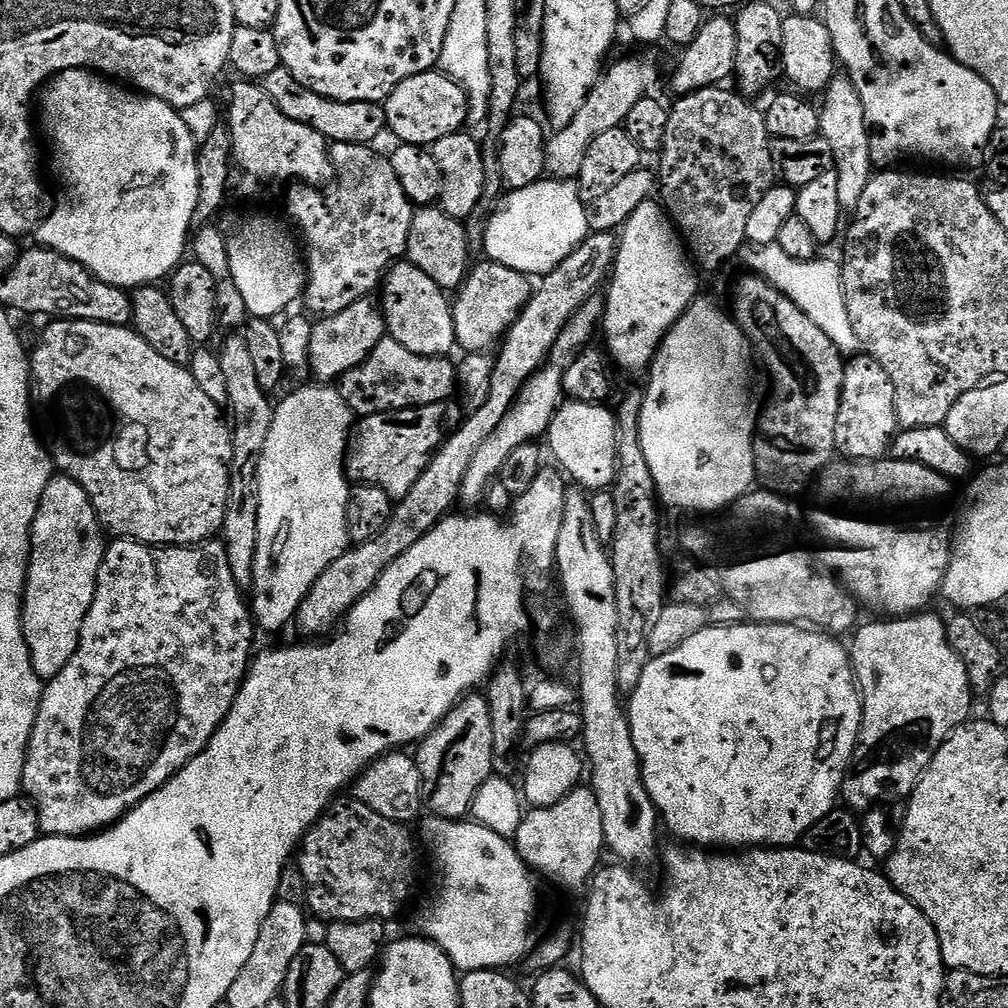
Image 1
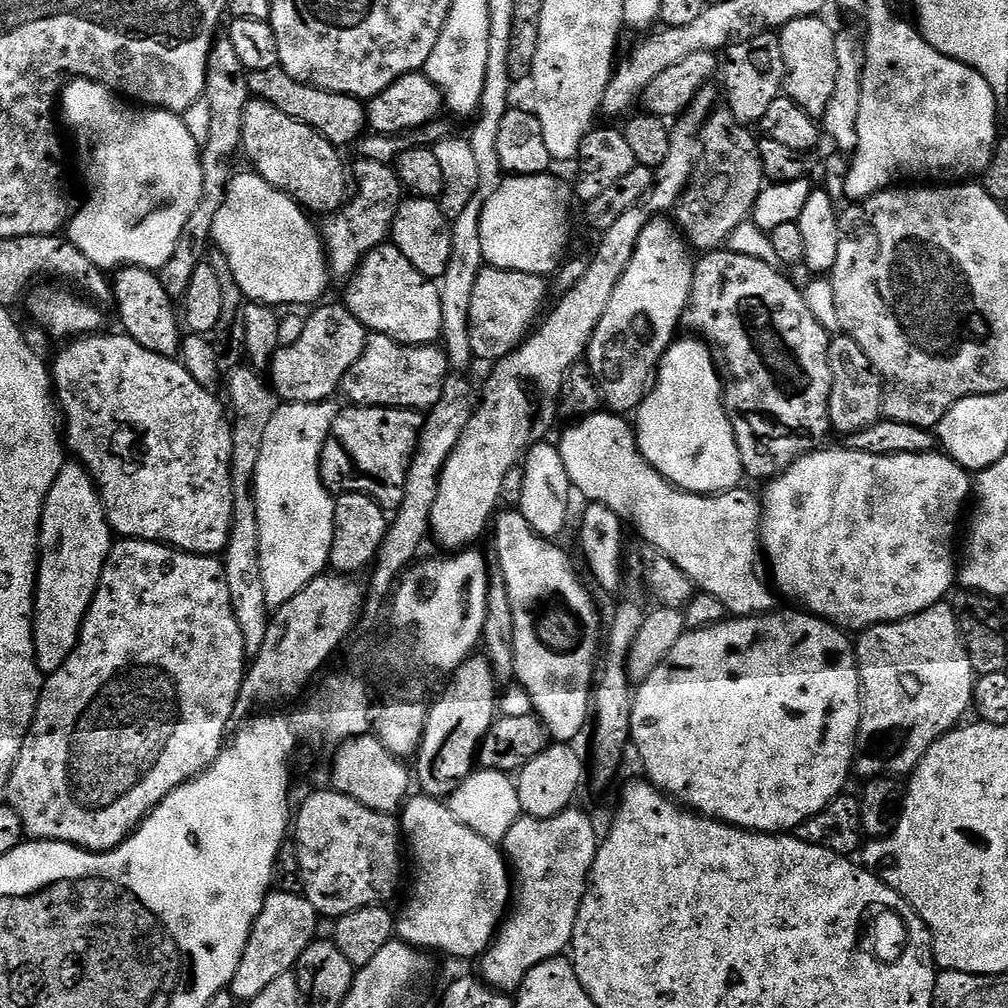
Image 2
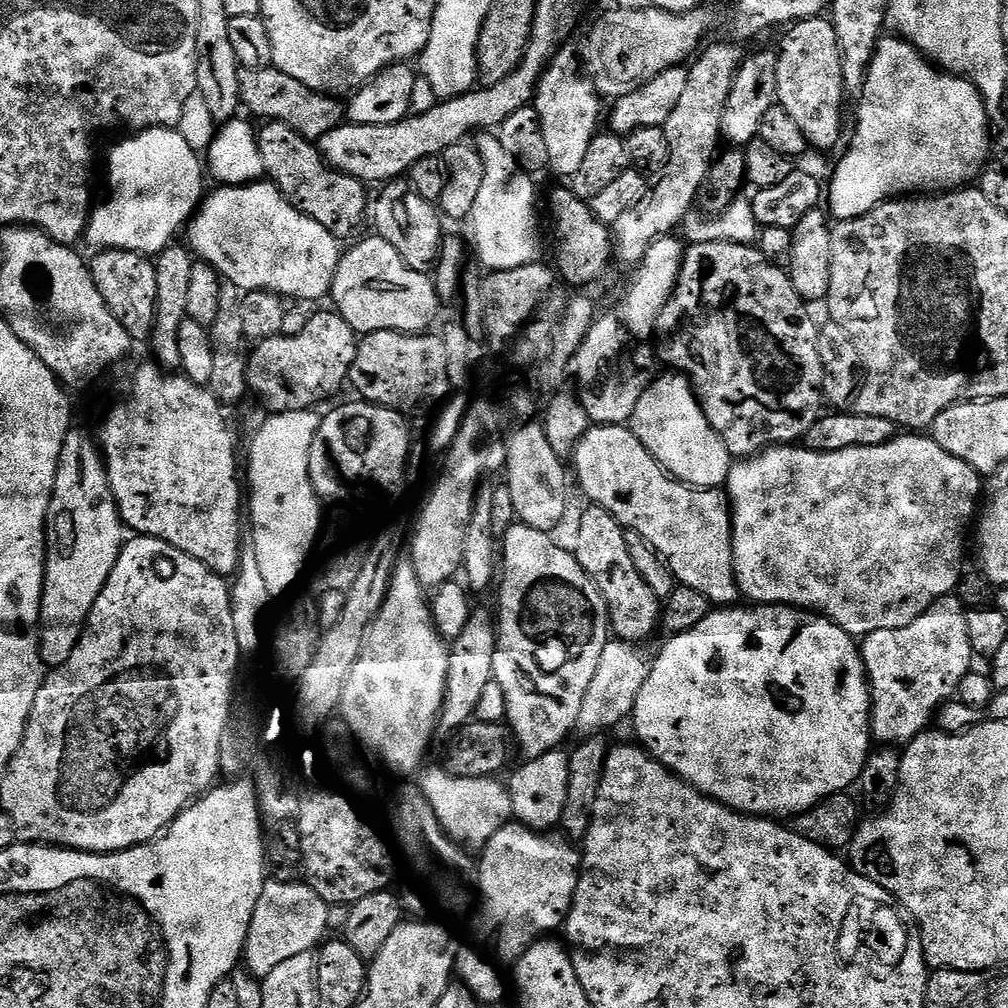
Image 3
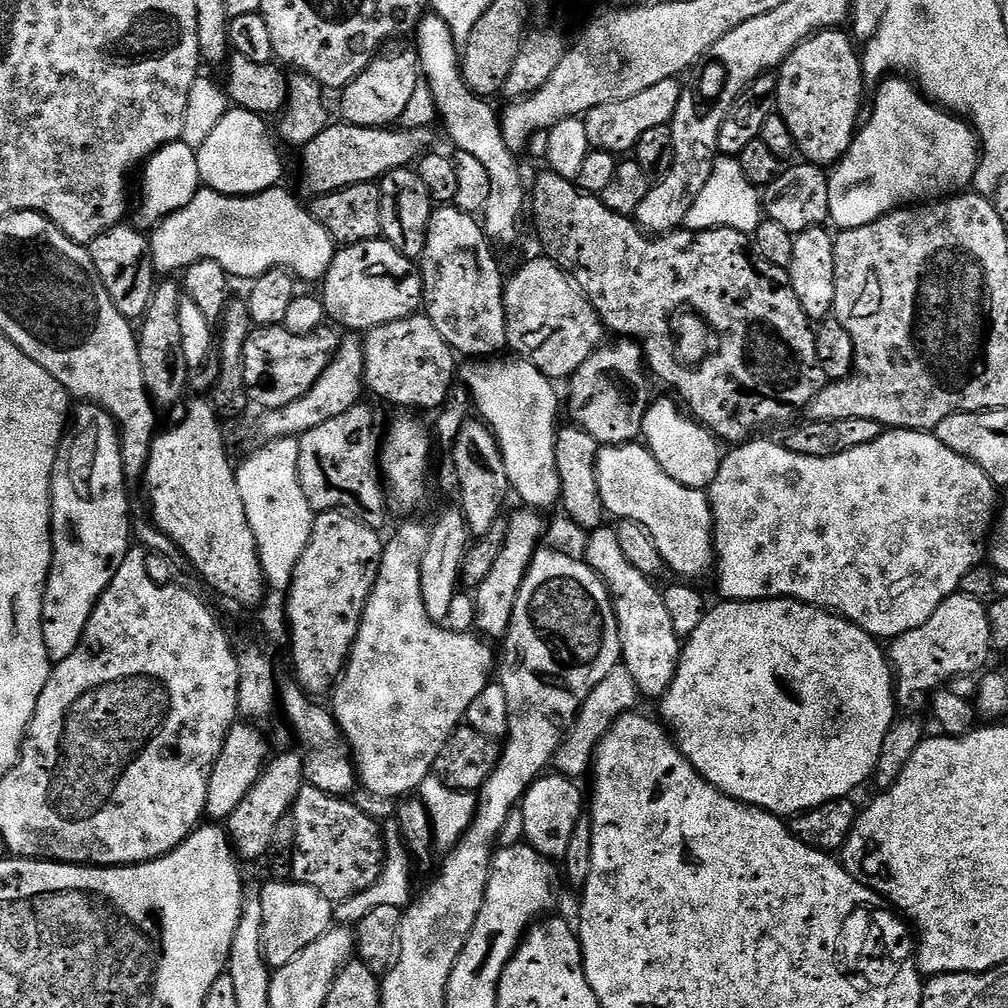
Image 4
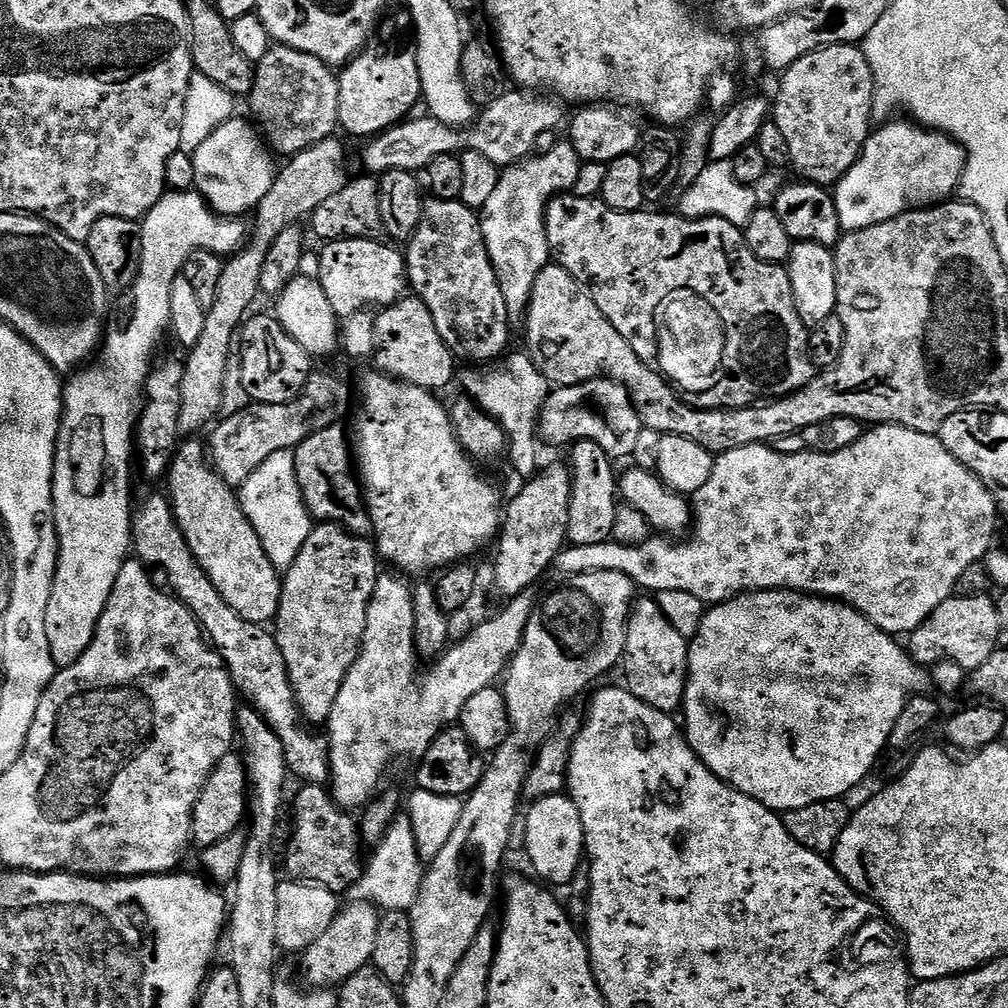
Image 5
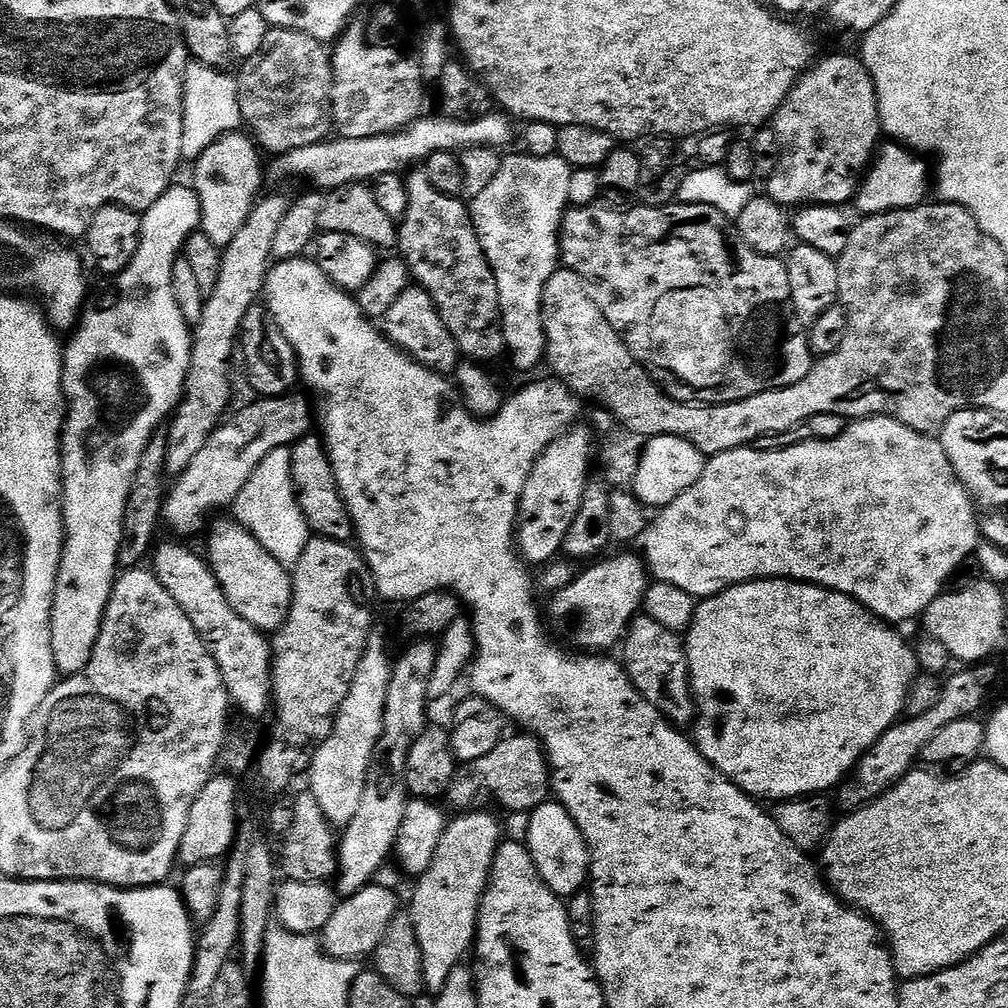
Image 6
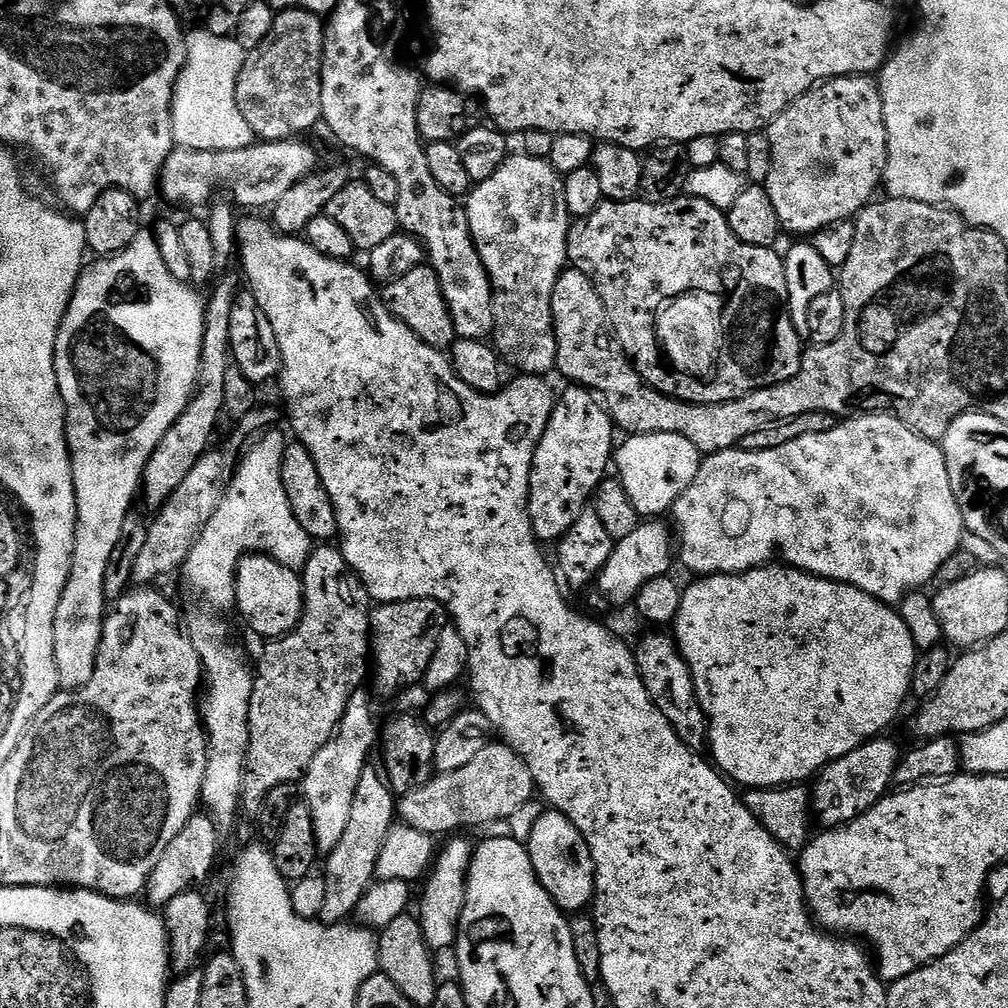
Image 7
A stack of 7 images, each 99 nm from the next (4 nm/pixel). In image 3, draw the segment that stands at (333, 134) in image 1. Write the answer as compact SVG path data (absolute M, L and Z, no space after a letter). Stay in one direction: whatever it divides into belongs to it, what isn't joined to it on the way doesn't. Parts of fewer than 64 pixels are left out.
M246 68L240 74L240 102L245 109L261 116L261 121L277 120L288 124L313 142L319 142L324 135L345 123L345 105L336 100L339 99L335 95L310 90L302 86L298 78L290 78L290 74L282 74L277 68Z

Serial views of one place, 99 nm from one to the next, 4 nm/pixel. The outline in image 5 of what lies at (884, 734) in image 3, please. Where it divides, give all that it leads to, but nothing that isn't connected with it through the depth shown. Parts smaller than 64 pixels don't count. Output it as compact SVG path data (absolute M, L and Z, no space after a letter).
M953 595L922 626L918 626L907 637L906 647L913 660L921 666L931 666L949 660L958 662L966 670L982 666L990 654L994 654L1000 642L998 630L998 610L991 595L957 596Z

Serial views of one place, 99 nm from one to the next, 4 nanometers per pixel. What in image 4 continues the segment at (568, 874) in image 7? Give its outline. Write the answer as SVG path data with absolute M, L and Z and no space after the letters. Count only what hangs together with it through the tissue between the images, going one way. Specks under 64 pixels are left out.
M545 774L529 786L528 793L519 805L518 816L524 819L523 839L534 850L549 858L565 856L566 846L570 846L570 837L574 834L574 826L578 826L586 808L586 796L580 793L580 786L577 781L567 780L559 774Z

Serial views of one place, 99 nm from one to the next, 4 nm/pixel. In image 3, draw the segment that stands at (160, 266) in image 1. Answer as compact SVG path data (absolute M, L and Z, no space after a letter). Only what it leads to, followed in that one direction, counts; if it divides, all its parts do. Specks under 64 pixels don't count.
M145 128L137 131L129 140L124 140L121 144L116 144L112 148L112 153L108 156L108 184L112 187L112 193L108 196L108 201L105 204L97 203L93 207L88 218L88 231L86 240L93 244L93 249L103 250L106 248L121 248L122 250L130 250L131 252L143 252L145 254L158 254L163 248L168 247L177 239L176 231L183 229L185 225L191 221L194 213L199 209L202 203L202 197L205 195L204 184L200 179L205 178L206 172L202 167L201 157L190 146L186 146L186 138L182 138L182 134L176 128Z

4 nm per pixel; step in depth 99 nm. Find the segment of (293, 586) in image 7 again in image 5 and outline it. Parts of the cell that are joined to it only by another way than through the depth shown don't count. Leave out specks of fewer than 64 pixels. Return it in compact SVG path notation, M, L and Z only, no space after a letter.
M188 438L181 443L176 457L172 460L172 468L167 474L166 495L172 505L172 512L176 515L178 526L182 530L194 558L198 558L198 566L202 566L206 578L210 578L210 582L214 582L214 590L218 590L218 594L222 594L222 598L226 598L226 606L230 606L230 610L242 614L242 618L246 618L246 622L271 625L276 619L282 602L281 569L276 569L279 567L266 554L250 518L246 518L246 514L242 510L239 495L218 475L215 467L210 463L210 456L205 445L203 448L196 440L199 439Z

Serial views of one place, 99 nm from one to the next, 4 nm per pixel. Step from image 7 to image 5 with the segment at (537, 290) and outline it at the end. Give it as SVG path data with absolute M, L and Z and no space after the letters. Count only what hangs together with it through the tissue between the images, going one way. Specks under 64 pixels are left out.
M558 142L554 150L533 154L518 164L509 164L500 173L498 190L494 190L494 195L486 201L480 216L480 225L486 250L490 254L490 262L494 266L496 281L498 286L502 286L502 298L506 298L509 321L520 322L528 315L528 300L532 297L534 282L538 282L538 274L550 262L548 243L544 233L544 215L548 209L548 203L556 196L571 193L575 189L581 163L580 155L576 153L572 144Z

